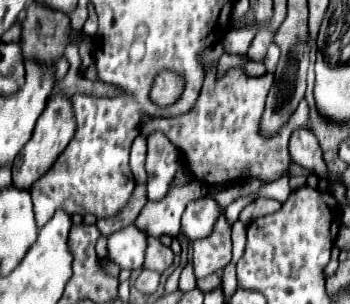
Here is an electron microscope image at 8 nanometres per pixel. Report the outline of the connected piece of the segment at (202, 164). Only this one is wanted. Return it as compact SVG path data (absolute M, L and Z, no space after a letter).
M210 65L202 93L194 109L180 117L150 119L142 127L142 135L148 139L152 133L162 131L182 153L182 161L192 177L208 187L232 183L238 179L258 179L260 183L272 183L288 177L292 163L288 155L288 139L294 129L308 129L308 103L300 101L284 129L278 129L272 139L260 131L260 119L264 113L266 95L272 87L272 75L250 77L240 69L228 69L220 81L216 79L218 65Z

